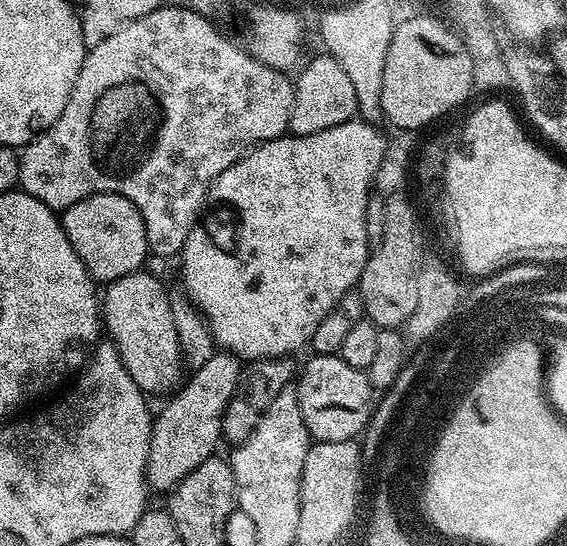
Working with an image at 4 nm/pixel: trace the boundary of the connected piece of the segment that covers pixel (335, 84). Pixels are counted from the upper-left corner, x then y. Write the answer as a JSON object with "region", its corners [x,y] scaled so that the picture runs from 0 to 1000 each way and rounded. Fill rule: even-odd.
{"region":[[[564,101],[556,104],[545,119],[540,115],[522,134],[526,139],[520,139],[517,192],[513,194],[513,216],[510,218],[510,242],[520,249],[556,245],[563,238],[598,231],[630,212],[626,163],[619,158],[619,143],[612,143],[605,121],[598,121],[598,114],[591,114],[587,103]]]}

